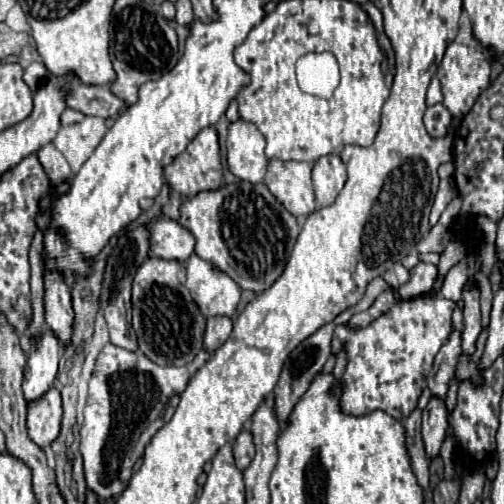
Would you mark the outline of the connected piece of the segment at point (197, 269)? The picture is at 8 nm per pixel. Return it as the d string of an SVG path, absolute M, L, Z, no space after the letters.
M196 254L186 260L186 270L186 288L206 318L236 314L240 286L228 274L222 274L214 264Z

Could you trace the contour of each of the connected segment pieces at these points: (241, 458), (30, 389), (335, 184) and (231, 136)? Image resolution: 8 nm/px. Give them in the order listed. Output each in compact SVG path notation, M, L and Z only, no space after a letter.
M242 430L234 444L232 444L232 452L234 452L234 460L236 460L236 466L240 470L244 470L252 458L254 458L254 442L252 442L252 434L248 430Z
M48 328L42 332L42 342L32 348L28 354L28 362L24 366L24 380L22 390L24 398L28 402L40 398L56 380L58 372L58 360L62 354L60 340L54 336L54 332Z
M328 154L326 158L318 158L312 168L312 184L316 192L316 204L328 206L336 200L338 192L346 182L346 164L338 154Z
M238 118L228 126L228 166L240 180L258 184L264 180L268 158L264 154L264 138L252 122Z

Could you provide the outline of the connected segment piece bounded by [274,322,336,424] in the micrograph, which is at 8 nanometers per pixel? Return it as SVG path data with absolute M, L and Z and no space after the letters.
M334 322L330 324L324 324L320 330L316 330L310 338L306 338L298 348L292 350L292 354L288 356L284 368L282 368L282 374L280 374L280 380L274 388L274 396L276 396L276 414L278 414L278 420L280 422L288 422L288 416L292 412L292 408L296 406L296 402L300 400L300 396L308 390L312 378L322 370L324 362L328 360L328 356L332 354L332 348L330 348L330 340L332 340L332 334L334 334Z

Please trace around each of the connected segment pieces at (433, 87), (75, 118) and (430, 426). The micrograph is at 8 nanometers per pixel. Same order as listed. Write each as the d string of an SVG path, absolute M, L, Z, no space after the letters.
M434 76L432 82L430 82L430 88L428 88L428 94L426 94L426 104L432 106L432 104L438 104L438 102L442 102L442 90L440 90L438 78Z
M66 108L62 112L62 126L70 126L70 124L76 124L76 122L82 122L86 116L78 110L72 110L72 108Z
M432 396L422 412L422 438L424 438L428 458L438 456L440 446L446 438L446 428L448 428L446 404L442 398Z

